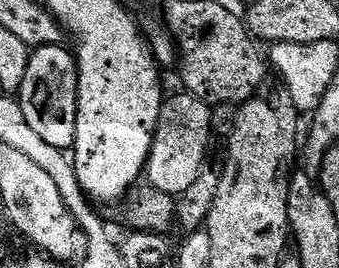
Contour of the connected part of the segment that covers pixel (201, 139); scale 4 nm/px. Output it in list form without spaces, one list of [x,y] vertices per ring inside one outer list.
[[[179,91],[176,97],[168,96],[163,103],[163,110],[159,116],[159,128],[155,130],[155,142],[151,148],[151,159],[145,170],[146,184],[152,185],[157,191],[165,191],[172,195],[182,195],[197,183],[197,175],[201,175],[207,161],[207,148],[213,138],[213,109],[206,101],[197,99],[193,94]]]

